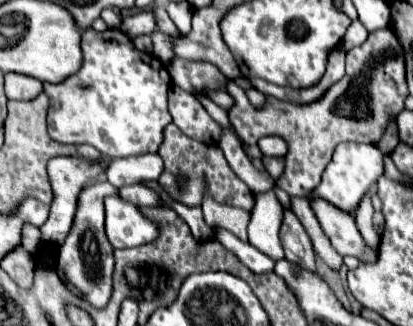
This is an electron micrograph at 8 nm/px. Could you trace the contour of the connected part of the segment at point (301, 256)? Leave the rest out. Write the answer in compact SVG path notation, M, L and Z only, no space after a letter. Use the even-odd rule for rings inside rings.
M284 208L284 218L282 218L282 228L280 228L280 240L286 252L286 258L294 264L300 264L308 270L316 270L314 266L314 250L312 242L302 228L300 220L294 216L290 208Z

